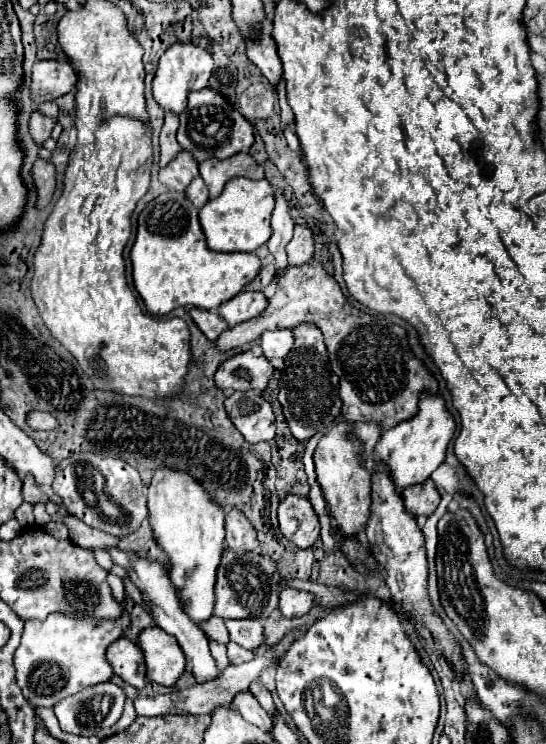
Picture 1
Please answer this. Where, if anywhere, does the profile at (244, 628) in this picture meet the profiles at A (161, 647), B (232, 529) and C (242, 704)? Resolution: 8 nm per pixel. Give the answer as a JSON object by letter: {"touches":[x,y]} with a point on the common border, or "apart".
{"A":"apart","B":"apart","C":"apart"}

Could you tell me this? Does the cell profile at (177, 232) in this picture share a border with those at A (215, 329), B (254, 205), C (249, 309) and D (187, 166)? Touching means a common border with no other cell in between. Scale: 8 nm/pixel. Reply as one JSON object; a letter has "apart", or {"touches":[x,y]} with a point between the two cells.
{"A":{"touches":[204,308]},"B":{"touches":[213,249]},"C":{"touches":[230,298]},"D":{"touches":[176,191]}}

